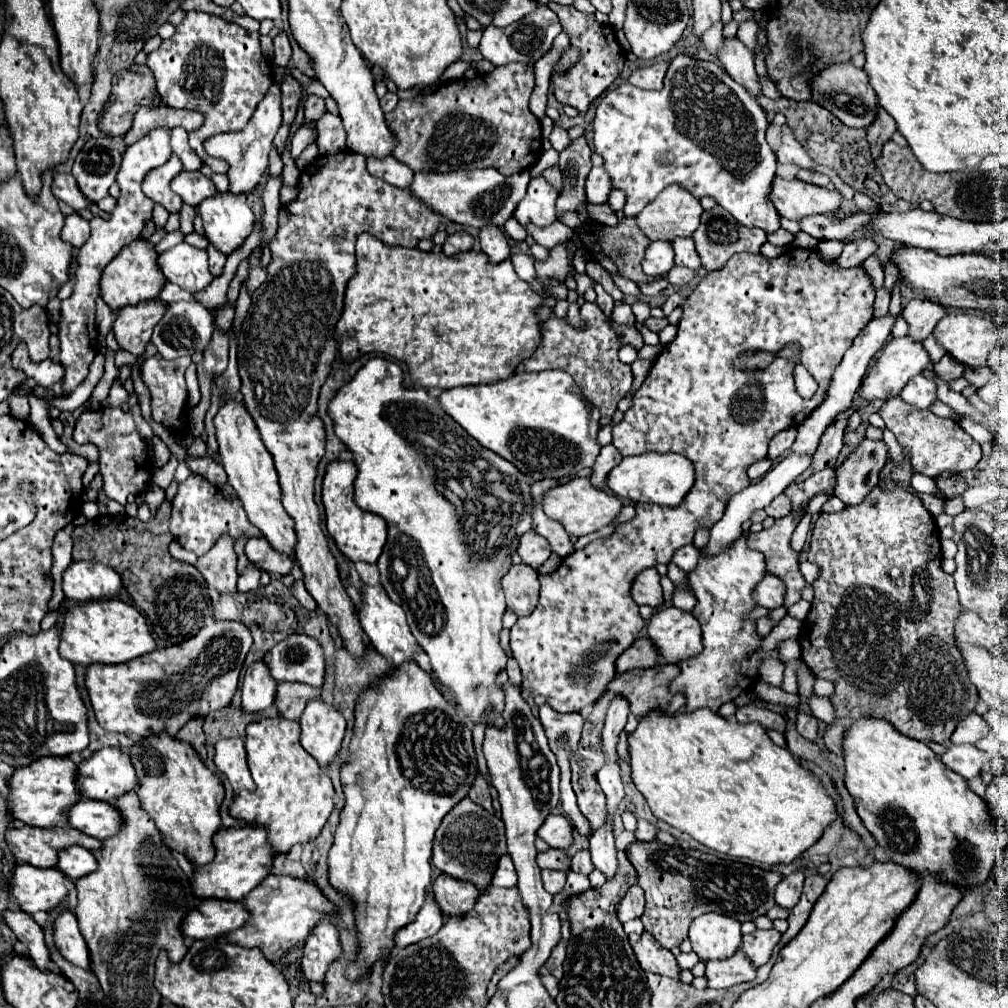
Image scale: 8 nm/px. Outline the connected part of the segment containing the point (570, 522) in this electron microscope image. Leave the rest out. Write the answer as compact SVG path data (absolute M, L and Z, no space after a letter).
M575 478L567 484L561 484L561 486L555 486L553 490L549 490L545 494L545 500L543 500L543 510L549 518L557 520L563 524L563 528L573 534L573 536L585 536L585 534L591 534L591 532L597 532L601 528L605 528L607 524L611 524L619 512L623 508L623 500L617 498L615 494L611 492L605 492L605 490L599 490L595 488L587 478Z

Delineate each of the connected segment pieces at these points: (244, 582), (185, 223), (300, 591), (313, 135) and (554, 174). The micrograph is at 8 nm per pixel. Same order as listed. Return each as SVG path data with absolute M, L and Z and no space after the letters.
M254 564L250 565L238 576L237 589L241 593L251 592L260 585L260 569Z
M183 204L183 208L181 208L179 214L181 214L181 230L185 234L191 234L193 232L193 220L197 216L197 210L193 206L189 206L189 204Z
M297 580L297 582L293 584L291 592L293 592L293 596L299 600L299 604L301 604L303 608L307 608L307 610L317 610L317 604L315 604L315 600L311 598L311 594L305 590L303 580Z
M301 126L299 130L297 130L297 134L295 134L295 138L293 138L293 158L297 158L303 150L305 150L305 146L309 144L309 142L315 142L317 140L317 132L313 130L313 128L307 128L307 126Z
M547 168L547 170L543 172L543 176L545 176L547 182L551 182L553 186L557 186L559 194L563 194L563 180L561 180L561 172L559 172L557 168Z

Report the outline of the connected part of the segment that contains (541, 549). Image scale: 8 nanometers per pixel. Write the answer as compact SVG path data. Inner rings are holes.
M529 530L527 534L521 536L517 554L523 558L525 564L539 568L551 556L551 548L543 536L539 536L535 530Z

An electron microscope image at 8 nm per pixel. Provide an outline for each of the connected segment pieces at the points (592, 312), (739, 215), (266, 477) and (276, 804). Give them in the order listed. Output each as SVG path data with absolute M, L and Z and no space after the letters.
M585 302L581 306L581 320L585 322L583 330L573 328L565 318L547 320L543 324L543 340L539 348L523 360L517 366L517 374L523 372L541 372L541 370L565 370L569 372L579 388L583 390L583 396L601 412L599 426L611 424L611 416L617 410L617 402L629 392L633 384L633 370L629 364L623 364L617 356L619 352L619 336L615 334L613 326L609 324L609 318L603 314L603 310L595 302Z
M679 54L671 60L665 86L659 92L645 92L625 82L603 96L593 120L593 146L603 158L603 168L609 174L613 188L627 194L627 204L623 208L627 216L641 212L665 186L681 184L695 198L713 196L717 204L729 210L741 224L775 232L779 228L779 216L769 194L777 158L765 140L767 126L765 110L749 98L749 92L737 84L723 66Z
M231 400L215 416L215 428L217 428L221 464L229 476L229 484L237 490L239 500L245 506L249 522L261 530L261 534L269 540L269 544L275 550L285 552L291 560L295 560L295 546L297 546L295 522L283 508L279 474L275 470L273 456L265 448L253 418L247 414L241 402Z
M283 716L261 718L247 726L245 750L249 770L257 784L255 792L237 794L231 814L249 824L261 824L269 830L269 844L275 854L289 852L295 844L313 840L325 826L331 810L335 788L325 770L299 746L301 726Z

